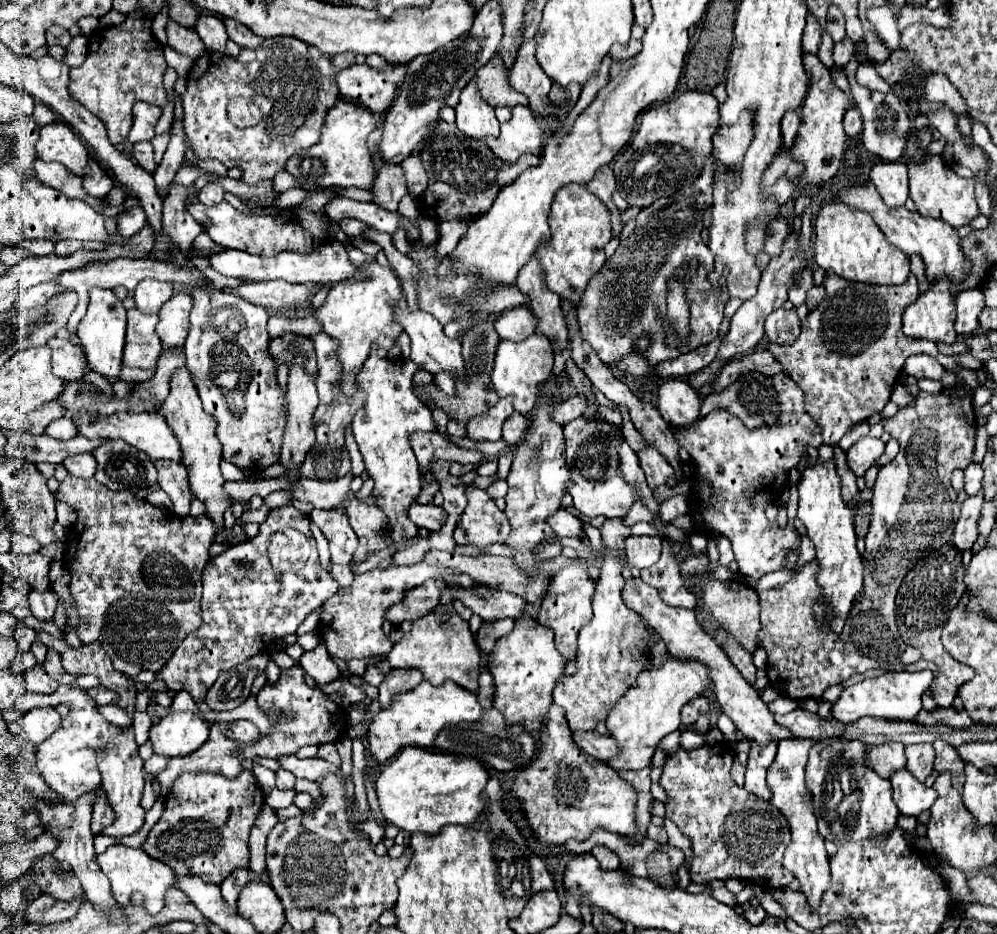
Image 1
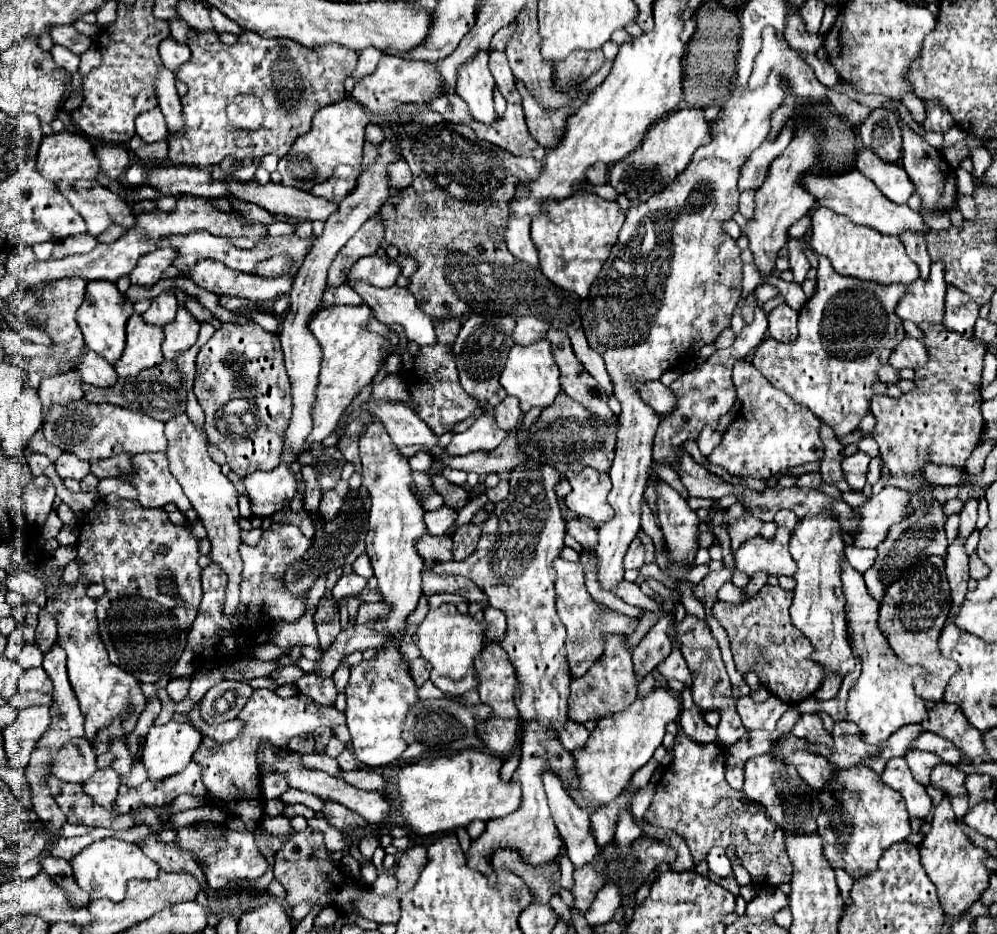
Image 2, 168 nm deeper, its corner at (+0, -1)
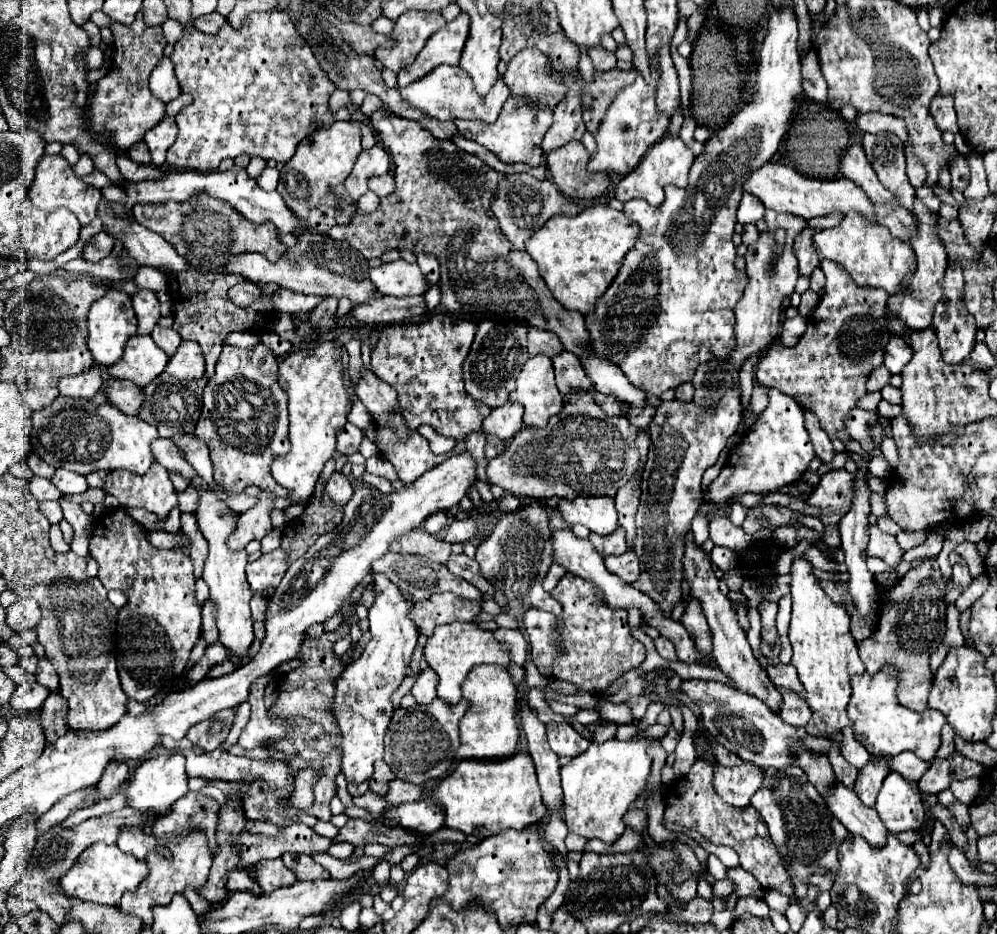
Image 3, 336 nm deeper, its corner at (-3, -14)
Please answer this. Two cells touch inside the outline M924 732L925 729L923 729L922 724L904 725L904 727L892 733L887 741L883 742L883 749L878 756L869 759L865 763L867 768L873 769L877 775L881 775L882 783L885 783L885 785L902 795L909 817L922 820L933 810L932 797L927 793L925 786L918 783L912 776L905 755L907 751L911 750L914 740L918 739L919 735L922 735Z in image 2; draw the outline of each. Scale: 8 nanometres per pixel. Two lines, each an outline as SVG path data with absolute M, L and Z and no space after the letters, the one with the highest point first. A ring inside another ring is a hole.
M922 724L904 725L904 727L890 735L887 741L883 742L883 749L878 756L869 759L865 766L873 769L877 775L881 775L886 763L893 758L905 758L907 751L911 750L914 740L925 732Z
M893 758L886 763L881 781L902 795L909 817L924 820L933 810L932 797L925 786L912 776L905 758Z

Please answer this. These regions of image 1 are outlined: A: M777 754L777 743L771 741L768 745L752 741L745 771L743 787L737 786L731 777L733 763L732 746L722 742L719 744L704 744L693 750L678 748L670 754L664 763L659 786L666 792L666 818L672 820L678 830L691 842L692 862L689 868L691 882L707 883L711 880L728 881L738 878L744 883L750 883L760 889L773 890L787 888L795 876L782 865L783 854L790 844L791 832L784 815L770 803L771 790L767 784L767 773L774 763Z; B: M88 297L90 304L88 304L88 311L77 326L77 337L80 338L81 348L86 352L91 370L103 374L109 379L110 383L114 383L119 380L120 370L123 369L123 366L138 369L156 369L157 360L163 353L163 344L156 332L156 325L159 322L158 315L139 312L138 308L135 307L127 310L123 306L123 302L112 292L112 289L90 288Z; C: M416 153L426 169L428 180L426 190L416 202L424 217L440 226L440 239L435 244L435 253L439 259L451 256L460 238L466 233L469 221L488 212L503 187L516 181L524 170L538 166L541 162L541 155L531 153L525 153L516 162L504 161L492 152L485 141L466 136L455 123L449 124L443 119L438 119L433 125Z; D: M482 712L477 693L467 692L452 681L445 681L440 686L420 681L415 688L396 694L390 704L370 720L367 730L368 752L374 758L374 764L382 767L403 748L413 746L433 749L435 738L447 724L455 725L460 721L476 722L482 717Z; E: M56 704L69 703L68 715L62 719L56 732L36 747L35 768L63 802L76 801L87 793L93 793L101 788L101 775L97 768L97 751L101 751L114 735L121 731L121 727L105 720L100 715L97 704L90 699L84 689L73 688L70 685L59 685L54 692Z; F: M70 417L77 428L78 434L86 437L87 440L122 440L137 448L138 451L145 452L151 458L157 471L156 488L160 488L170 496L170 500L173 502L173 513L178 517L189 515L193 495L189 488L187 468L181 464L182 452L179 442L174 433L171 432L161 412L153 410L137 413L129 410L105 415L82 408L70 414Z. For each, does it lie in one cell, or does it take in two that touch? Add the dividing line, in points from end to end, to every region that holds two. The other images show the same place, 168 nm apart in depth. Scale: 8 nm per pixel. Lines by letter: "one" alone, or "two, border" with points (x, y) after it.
A: two, border (742, 787), (755, 796), (768, 801)
B: two, border (127, 310), (121, 358), (122, 366)
C: two, border (468, 221), (450, 219), (442, 221), (440, 225)
D: one
E: one
F: two, border (151, 460), (164, 458), (180, 463)

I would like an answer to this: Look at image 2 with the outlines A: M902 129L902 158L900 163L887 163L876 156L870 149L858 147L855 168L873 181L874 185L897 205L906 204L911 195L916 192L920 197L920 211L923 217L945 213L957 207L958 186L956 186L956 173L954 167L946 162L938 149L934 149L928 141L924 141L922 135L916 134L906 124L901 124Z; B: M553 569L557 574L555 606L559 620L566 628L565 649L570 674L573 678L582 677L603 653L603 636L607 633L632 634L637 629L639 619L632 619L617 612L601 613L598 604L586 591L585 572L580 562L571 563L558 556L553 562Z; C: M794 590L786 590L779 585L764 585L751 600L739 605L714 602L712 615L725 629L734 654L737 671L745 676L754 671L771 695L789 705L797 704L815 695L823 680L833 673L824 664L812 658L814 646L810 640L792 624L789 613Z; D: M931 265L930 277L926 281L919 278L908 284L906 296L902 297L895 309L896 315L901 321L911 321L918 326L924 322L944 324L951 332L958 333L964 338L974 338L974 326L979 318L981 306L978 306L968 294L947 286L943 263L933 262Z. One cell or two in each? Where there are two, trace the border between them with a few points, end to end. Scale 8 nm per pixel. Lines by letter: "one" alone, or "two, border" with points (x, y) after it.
A: two, border (900, 162), (907, 177), (915, 191)
B: one
C: one
D: two, border (947, 286), (944, 298), (943, 323)

